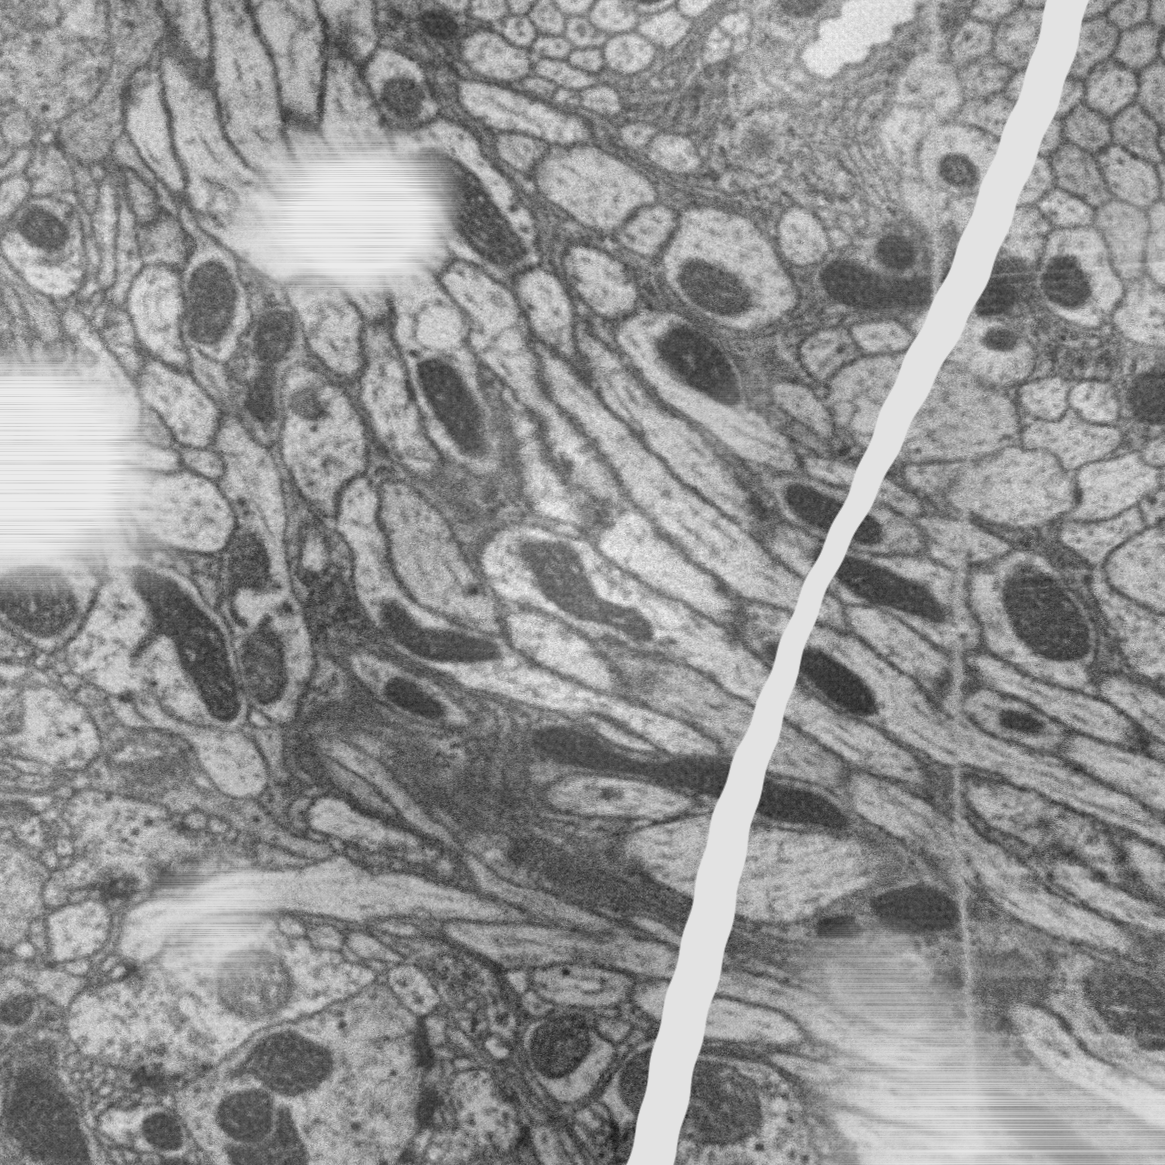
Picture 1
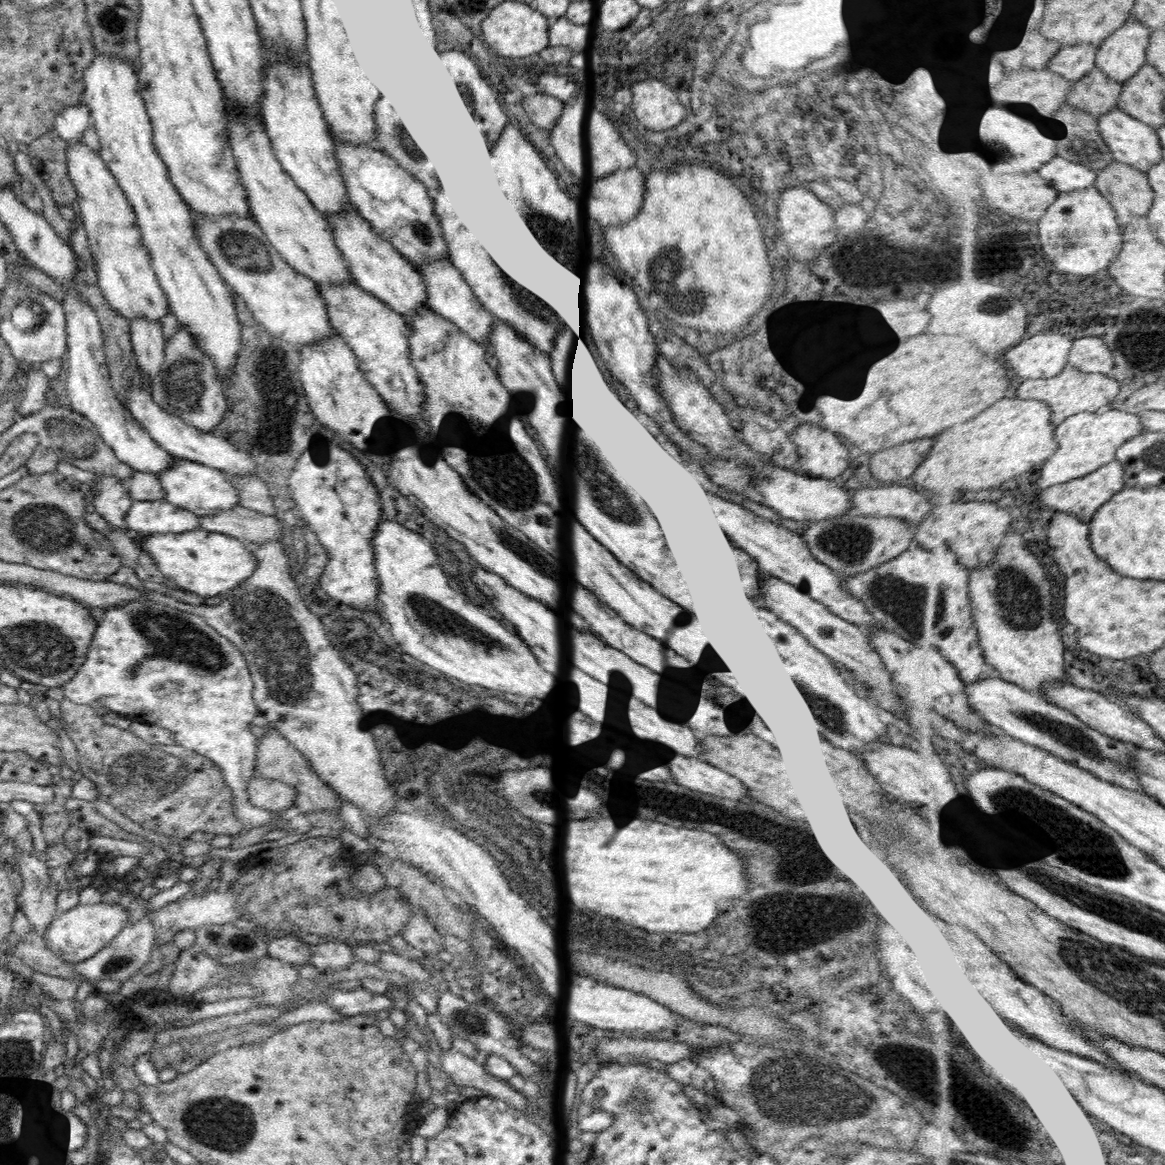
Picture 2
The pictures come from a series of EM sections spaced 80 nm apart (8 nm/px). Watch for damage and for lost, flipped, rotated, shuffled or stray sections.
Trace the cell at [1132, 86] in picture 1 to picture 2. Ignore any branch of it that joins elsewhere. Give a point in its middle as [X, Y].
[1126, 55]

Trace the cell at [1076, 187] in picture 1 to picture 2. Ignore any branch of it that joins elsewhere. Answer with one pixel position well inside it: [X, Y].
[1081, 142]

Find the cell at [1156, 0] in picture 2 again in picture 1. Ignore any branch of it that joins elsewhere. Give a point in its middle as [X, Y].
[1139, 47]

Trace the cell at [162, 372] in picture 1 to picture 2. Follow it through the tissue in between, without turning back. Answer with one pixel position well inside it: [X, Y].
[203, 491]

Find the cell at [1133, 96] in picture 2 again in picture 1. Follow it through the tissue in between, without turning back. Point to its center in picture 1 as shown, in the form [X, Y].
[1137, 130]

